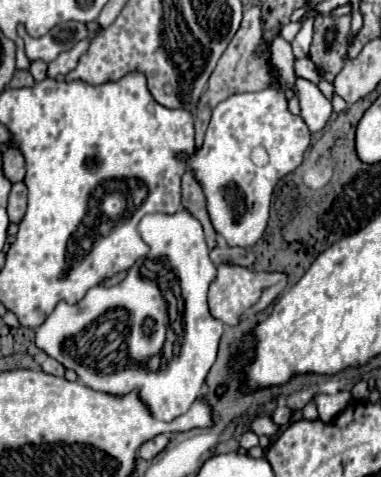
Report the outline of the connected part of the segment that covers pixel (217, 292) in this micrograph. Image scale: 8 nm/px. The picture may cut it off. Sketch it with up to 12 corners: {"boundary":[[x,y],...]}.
{"boundary":[[220,265],[210,311],[224,325],[264,311],[288,285],[286,273]]}

